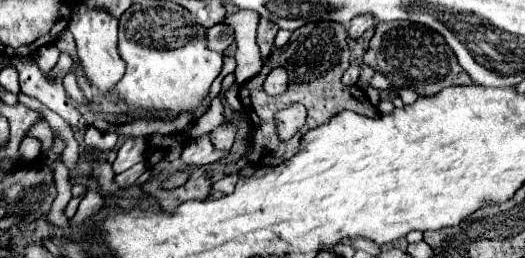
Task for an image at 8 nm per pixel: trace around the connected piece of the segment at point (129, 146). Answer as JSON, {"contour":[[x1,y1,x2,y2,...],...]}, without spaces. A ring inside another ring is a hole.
{"contour":[[130,138,130,140,126,140,122,144,122,148,118,150,118,156,116,156,114,164,112,164,116,174,128,170,130,166,134,166,134,164,138,164,138,162,142,162,146,158,146,152,144,152,144,148,140,148,140,144,144,144,142,138]]}

